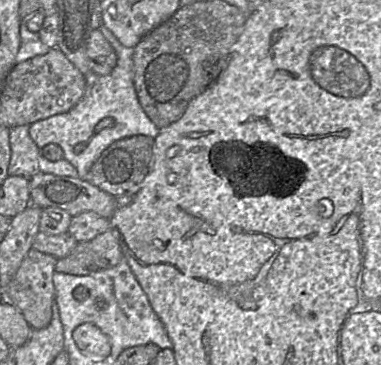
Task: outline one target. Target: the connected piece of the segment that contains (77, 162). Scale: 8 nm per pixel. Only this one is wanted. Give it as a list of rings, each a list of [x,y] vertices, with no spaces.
[[[101,25],[99,30],[117,54],[117,64],[114,69],[108,75],[86,73],[86,89],[84,95],[73,108],[65,113],[56,114],[29,125],[30,137],[36,145],[40,149],[50,143],[59,145],[63,149],[64,159],[77,169],[78,178],[84,180],[88,180],[92,165],[113,142],[134,135],[146,135],[155,138],[160,132],[160,128],[150,120],[143,110],[136,94],[132,60],[133,48],[124,47],[105,26]]]

